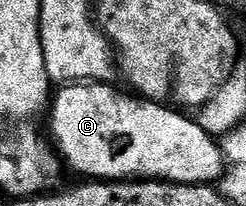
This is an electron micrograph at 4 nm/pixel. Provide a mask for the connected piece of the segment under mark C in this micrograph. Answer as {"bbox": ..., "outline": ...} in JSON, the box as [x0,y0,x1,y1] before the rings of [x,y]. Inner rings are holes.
{"bbox":[47,83,226,185],"outline":[[[68,83],[57,97],[55,94],[51,98],[47,132],[67,168],[69,165],[74,172],[81,173],[81,178],[102,181],[139,179],[173,181],[175,185],[212,185],[219,182],[224,173],[226,153],[217,138],[200,126],[199,120],[192,118],[191,121],[183,117],[188,115],[159,101],[150,101],[131,92],[119,93],[114,86],[112,83]]]}

